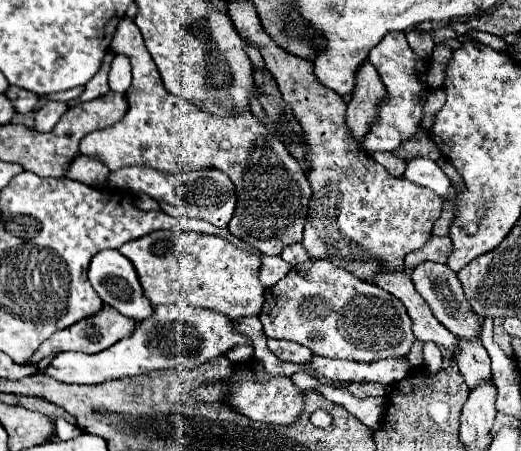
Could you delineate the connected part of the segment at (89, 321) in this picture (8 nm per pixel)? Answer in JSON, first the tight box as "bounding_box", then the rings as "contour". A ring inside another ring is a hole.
{"bounding_box":[25,306,135,364],"contour":[[[103,306],[97,314],[93,316],[87,316],[75,324],[71,324],[69,328],[63,328],[63,330],[57,330],[51,338],[47,338],[39,348],[37,352],[25,362],[25,364],[37,364],[41,362],[43,358],[51,356],[51,354],[59,354],[59,352],[67,352],[67,350],[75,350],[75,352],[85,352],[85,354],[95,354],[95,352],[101,352],[109,346],[113,346],[115,342],[119,342],[121,338],[129,336],[135,328],[135,320],[133,318],[127,318],[123,316],[121,312],[117,312],[115,308],[111,306]]]}

